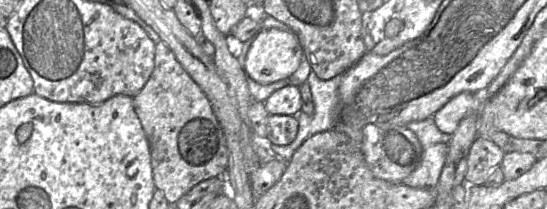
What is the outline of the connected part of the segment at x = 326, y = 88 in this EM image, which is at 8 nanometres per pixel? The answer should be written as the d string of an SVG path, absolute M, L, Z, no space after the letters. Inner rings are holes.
M313 71L307 83L310 86L314 113L299 112L299 129L293 142L288 145L272 145L272 151L282 160L289 162L294 152L312 135L336 128L336 112L339 104L338 88L343 78L337 75L329 80L320 79Z

